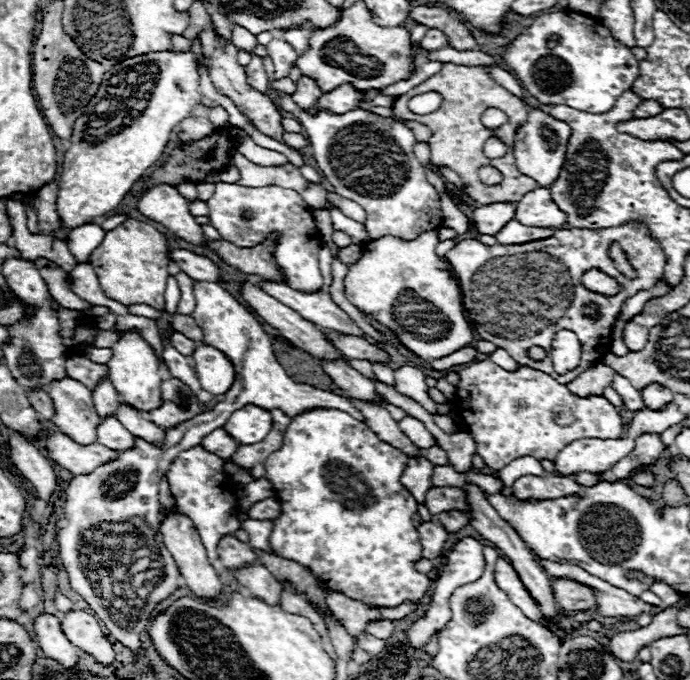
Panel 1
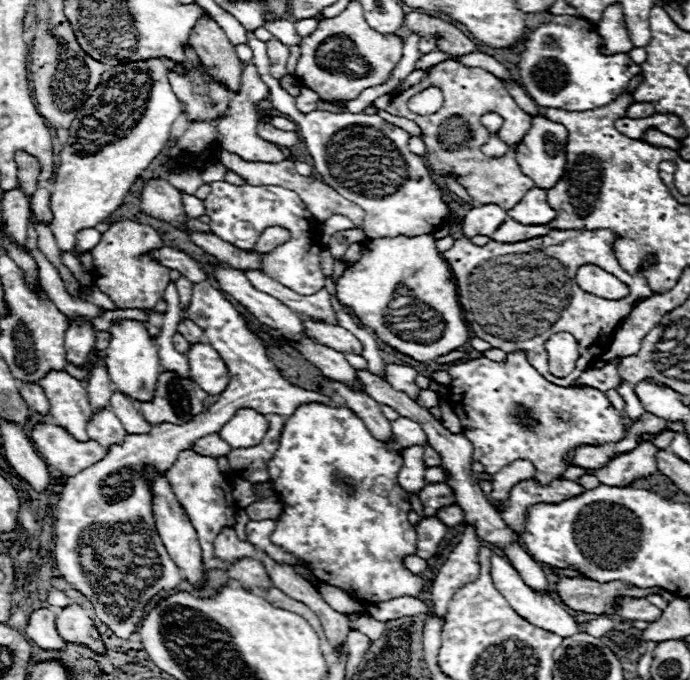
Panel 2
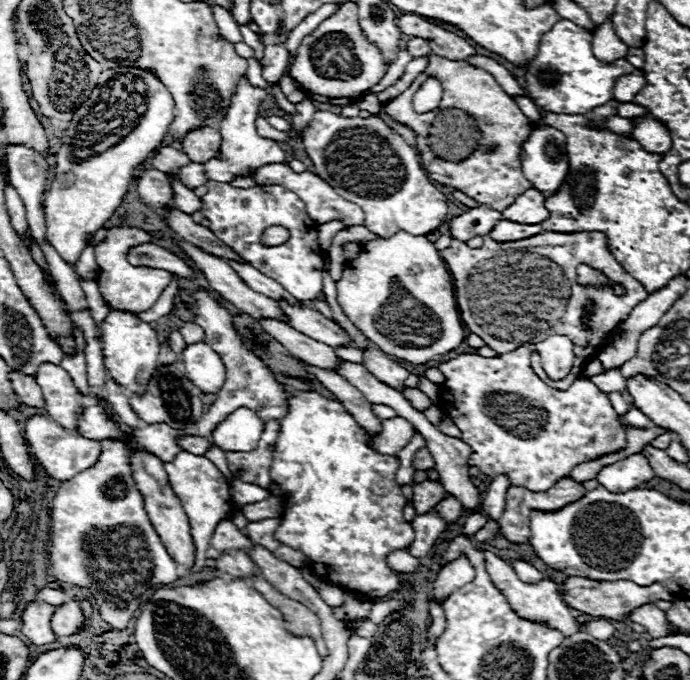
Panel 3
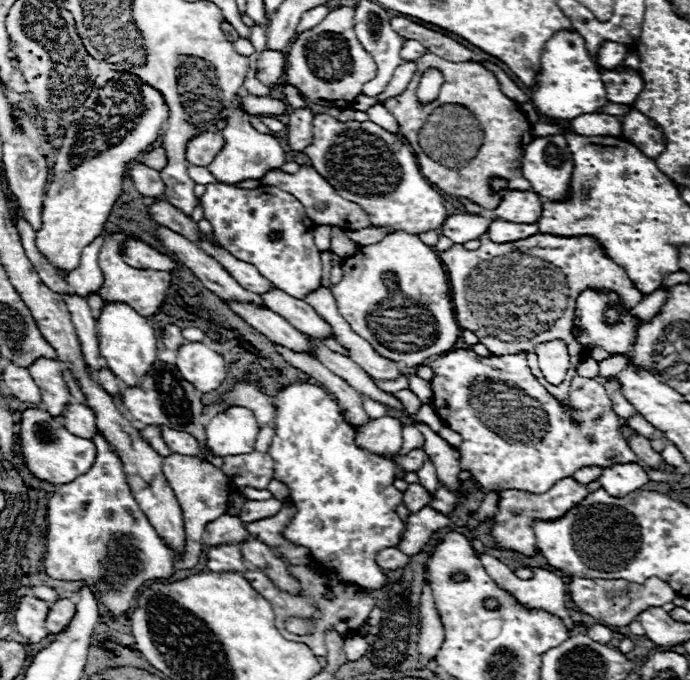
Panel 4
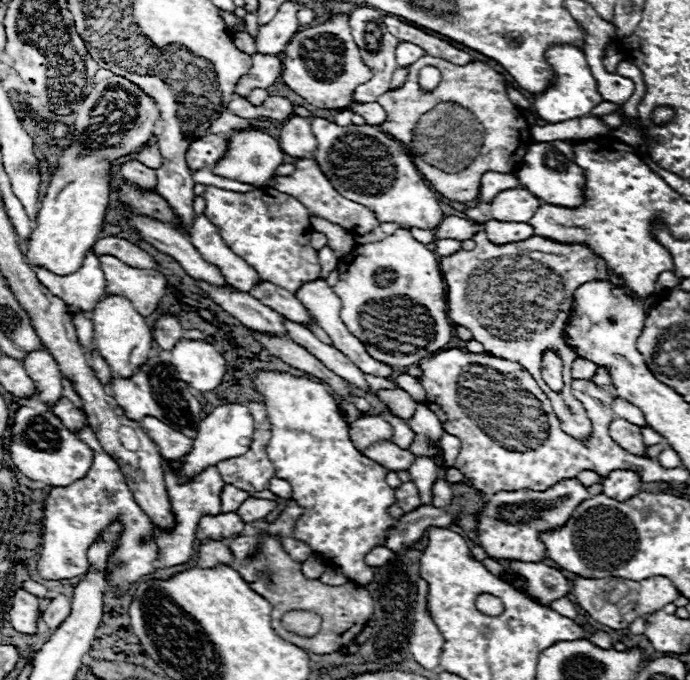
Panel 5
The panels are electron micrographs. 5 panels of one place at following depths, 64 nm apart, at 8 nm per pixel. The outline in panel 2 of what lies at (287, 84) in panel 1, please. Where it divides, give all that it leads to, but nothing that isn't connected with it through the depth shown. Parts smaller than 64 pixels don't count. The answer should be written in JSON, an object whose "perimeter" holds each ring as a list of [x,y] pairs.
{"perimeter":[[[286,75],[279,80],[282,88],[284,88],[291,96],[296,97],[300,94],[300,83],[292,75]]]}

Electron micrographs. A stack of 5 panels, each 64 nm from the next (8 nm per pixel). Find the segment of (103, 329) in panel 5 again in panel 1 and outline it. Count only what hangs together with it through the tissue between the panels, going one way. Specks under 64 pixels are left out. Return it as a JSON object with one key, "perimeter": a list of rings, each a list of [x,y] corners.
{"perimeter":[[[128,332],[122,334],[120,340],[112,346],[112,352],[114,356],[108,362],[108,376],[114,388],[120,392],[122,402],[142,412],[150,412],[158,408],[158,404],[162,404],[162,378],[154,350],[136,332]]]}

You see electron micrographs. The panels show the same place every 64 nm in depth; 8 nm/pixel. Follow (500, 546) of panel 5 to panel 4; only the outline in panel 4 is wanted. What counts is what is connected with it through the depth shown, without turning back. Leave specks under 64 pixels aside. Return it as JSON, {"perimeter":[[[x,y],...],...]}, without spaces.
{"perimeter":[[[574,478],[560,480],[544,494],[530,494],[524,490],[502,490],[500,502],[498,502],[498,516],[492,520],[492,536],[502,546],[502,550],[516,550],[528,556],[536,554],[536,540],[532,530],[532,520],[554,520],[560,518],[568,508],[574,508],[574,504],[582,502],[582,498],[588,496],[588,490],[584,484],[578,484]]]}

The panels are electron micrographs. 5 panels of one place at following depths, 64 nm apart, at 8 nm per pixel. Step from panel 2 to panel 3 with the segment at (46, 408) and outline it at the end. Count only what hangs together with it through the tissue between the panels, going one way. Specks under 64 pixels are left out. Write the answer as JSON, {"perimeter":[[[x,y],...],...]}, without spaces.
{"perimeter":[[[12,370],[10,380],[12,380],[12,388],[14,388],[14,392],[18,392],[18,400],[22,404],[28,404],[32,408],[44,408],[44,396],[34,378]]]}

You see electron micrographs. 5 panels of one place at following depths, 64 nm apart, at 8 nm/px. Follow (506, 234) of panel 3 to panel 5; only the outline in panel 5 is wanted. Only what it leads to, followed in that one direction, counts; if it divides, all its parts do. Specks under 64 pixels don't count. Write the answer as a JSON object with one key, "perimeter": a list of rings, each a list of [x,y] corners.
{"perimeter":[[[490,220],[484,224],[484,232],[488,234],[488,240],[494,244],[508,244],[508,242],[520,242],[530,236],[534,236],[534,228],[526,222],[498,222]]]}

